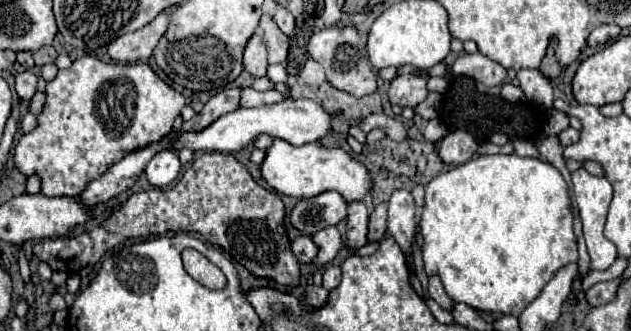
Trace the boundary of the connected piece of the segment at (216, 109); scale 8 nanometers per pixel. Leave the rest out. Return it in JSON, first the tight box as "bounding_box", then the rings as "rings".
{"bounding_box":[174,88,240,134],"rings":[[[240,88],[218,92],[216,96],[212,96],[206,102],[206,106],[192,120],[182,122],[180,128],[174,128],[174,134],[178,134],[178,132],[200,132],[200,130],[204,130],[214,120],[218,120],[222,114],[236,110],[238,108],[238,100],[240,100]]]}

